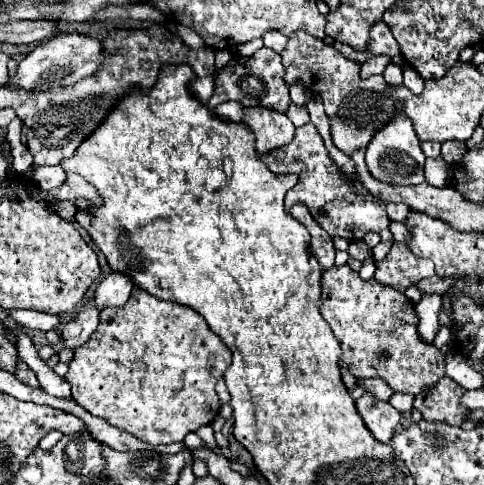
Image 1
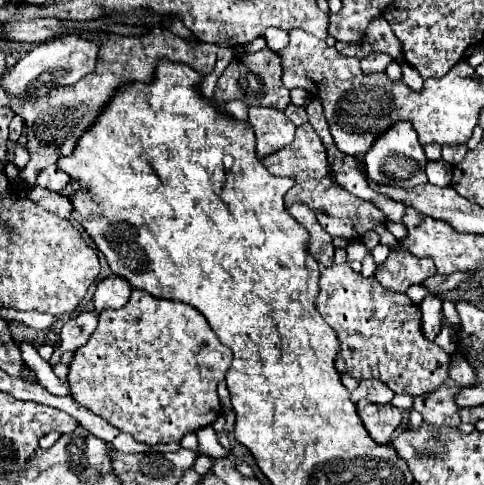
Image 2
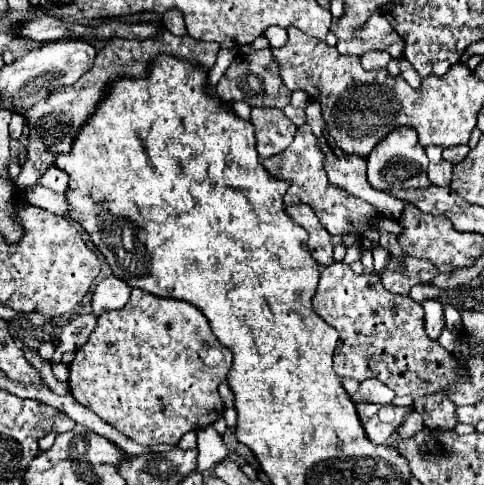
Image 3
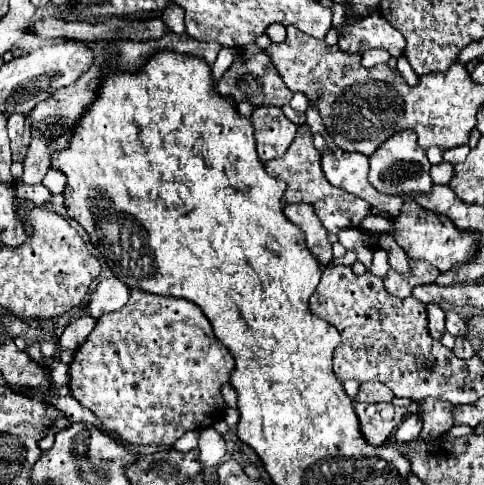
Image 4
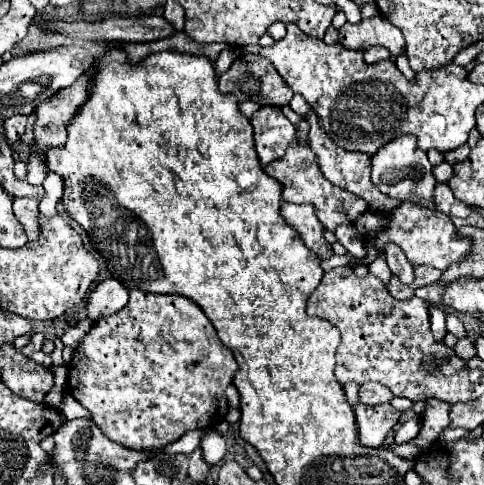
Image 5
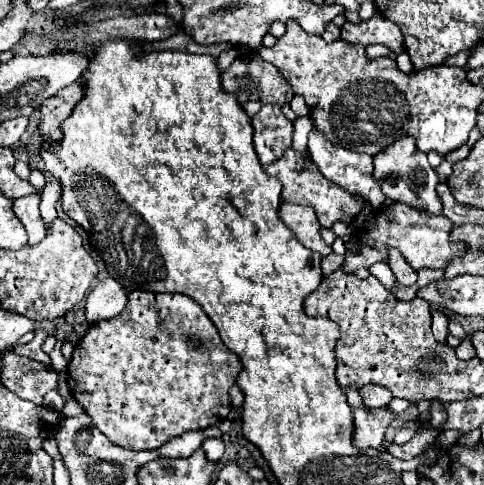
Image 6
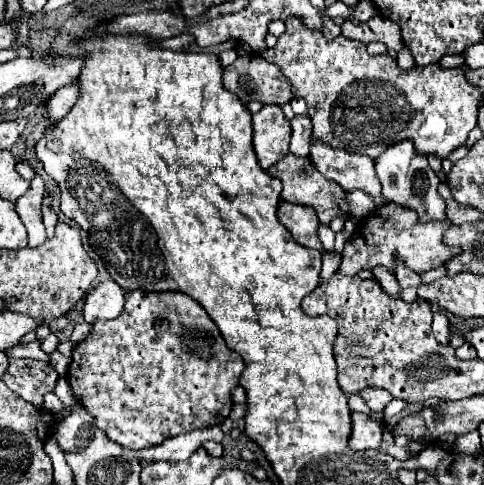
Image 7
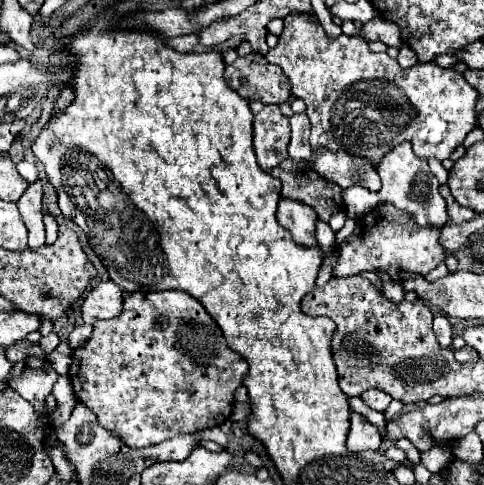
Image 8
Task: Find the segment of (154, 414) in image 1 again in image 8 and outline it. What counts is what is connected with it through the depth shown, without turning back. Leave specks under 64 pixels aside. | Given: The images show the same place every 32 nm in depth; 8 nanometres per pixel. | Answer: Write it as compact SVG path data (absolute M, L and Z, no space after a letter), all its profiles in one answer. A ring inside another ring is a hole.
M180 290L124 292L120 316L96 322L90 340L72 358L70 380L76 398L98 416L104 428L118 434L130 448L146 448L174 436L220 426L230 418L234 392L248 374L248 362L228 348L224 334L204 306Z

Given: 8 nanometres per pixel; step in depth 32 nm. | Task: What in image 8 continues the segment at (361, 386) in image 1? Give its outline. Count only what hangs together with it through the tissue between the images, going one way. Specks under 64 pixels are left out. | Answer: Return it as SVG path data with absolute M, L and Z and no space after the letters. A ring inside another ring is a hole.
M368 390L362 394L362 400L366 402L366 406L370 406L376 412L384 412L388 408L388 404L392 402L392 396L388 396L386 392L380 390Z

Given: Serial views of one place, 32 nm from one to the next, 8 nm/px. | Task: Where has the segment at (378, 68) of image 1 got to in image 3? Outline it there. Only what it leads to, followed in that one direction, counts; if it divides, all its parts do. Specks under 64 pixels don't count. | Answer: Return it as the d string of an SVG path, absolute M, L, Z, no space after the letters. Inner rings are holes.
M366 52L362 58L362 68L364 70L374 70L374 68L382 68L390 62L388 52Z

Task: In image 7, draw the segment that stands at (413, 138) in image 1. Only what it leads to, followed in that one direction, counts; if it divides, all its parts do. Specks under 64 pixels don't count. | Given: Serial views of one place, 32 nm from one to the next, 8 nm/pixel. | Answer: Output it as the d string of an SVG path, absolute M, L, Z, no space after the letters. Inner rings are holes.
M404 140L400 144L390 146L378 160L376 160L376 174L382 182L382 198L386 202L394 202L396 206L414 210L418 214L420 222L440 222L446 220L446 204L442 196L438 194L438 176L430 170L428 160L420 154L416 154L410 140Z

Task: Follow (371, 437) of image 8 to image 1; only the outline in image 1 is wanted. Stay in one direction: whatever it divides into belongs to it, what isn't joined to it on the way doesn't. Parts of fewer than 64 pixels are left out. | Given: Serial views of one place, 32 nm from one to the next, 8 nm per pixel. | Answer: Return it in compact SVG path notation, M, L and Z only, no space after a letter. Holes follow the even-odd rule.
M370 394L356 400L356 408L358 408L366 428L370 430L370 434L378 442L390 442L402 414L388 402L374 400Z

